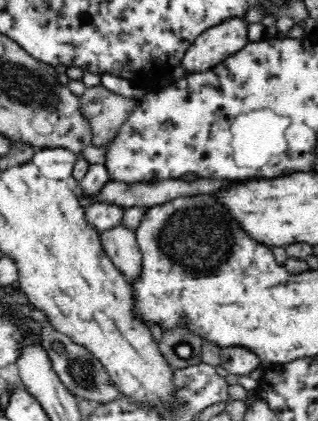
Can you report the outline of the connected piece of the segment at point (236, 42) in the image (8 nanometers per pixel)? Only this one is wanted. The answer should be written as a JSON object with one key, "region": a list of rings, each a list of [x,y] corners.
{"region":[[[229,18],[199,34],[189,46],[180,66],[186,73],[205,72],[221,65],[241,50],[249,38],[244,19]]]}

